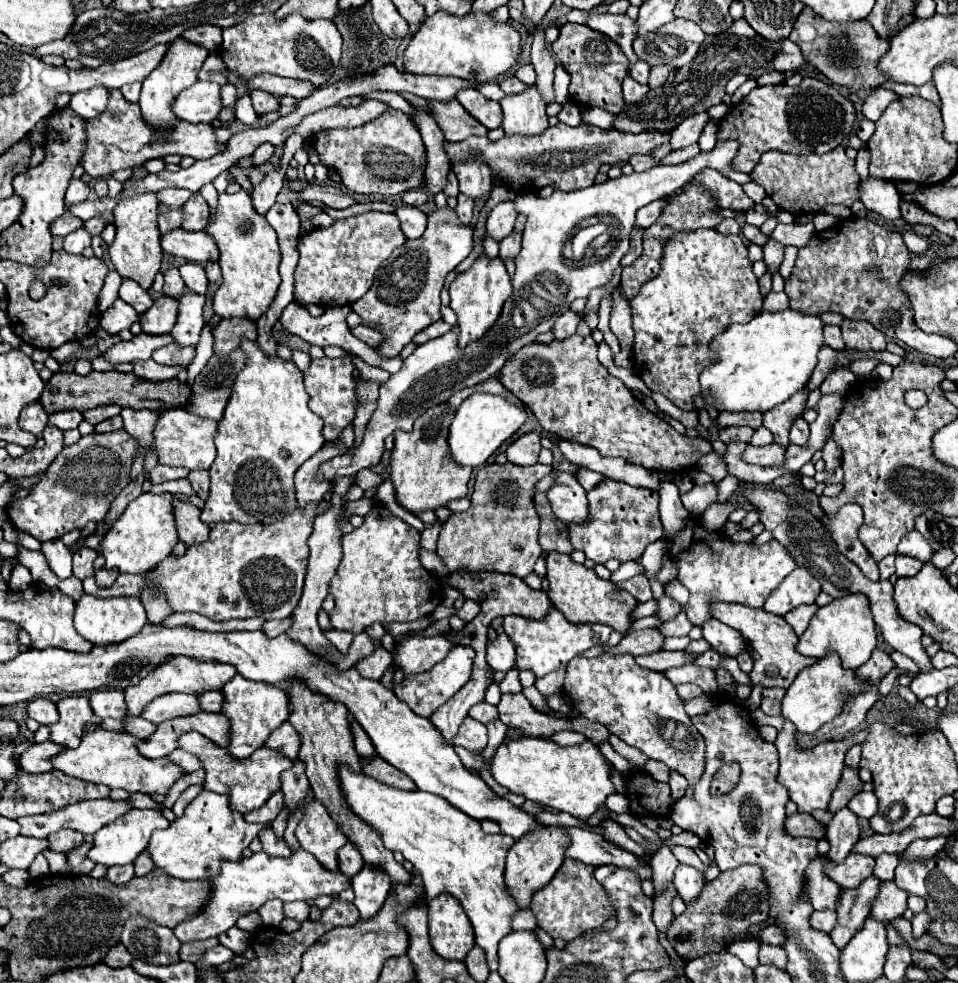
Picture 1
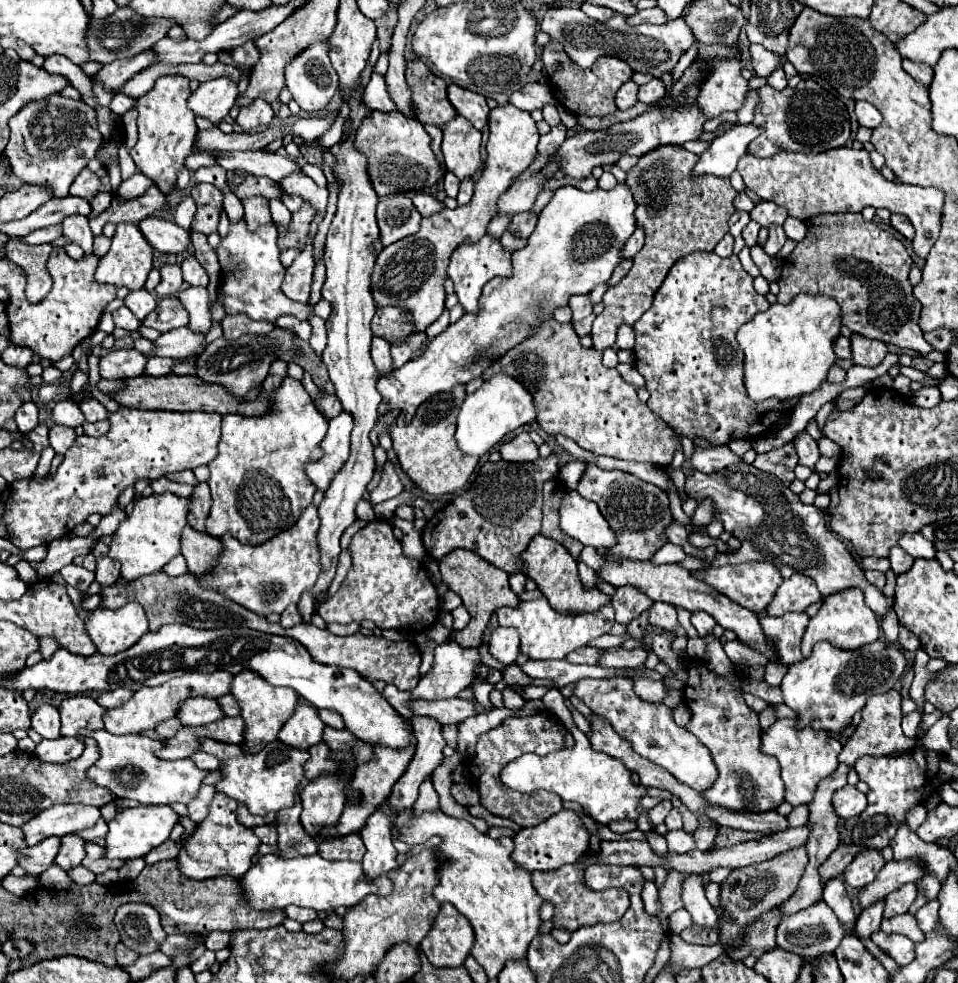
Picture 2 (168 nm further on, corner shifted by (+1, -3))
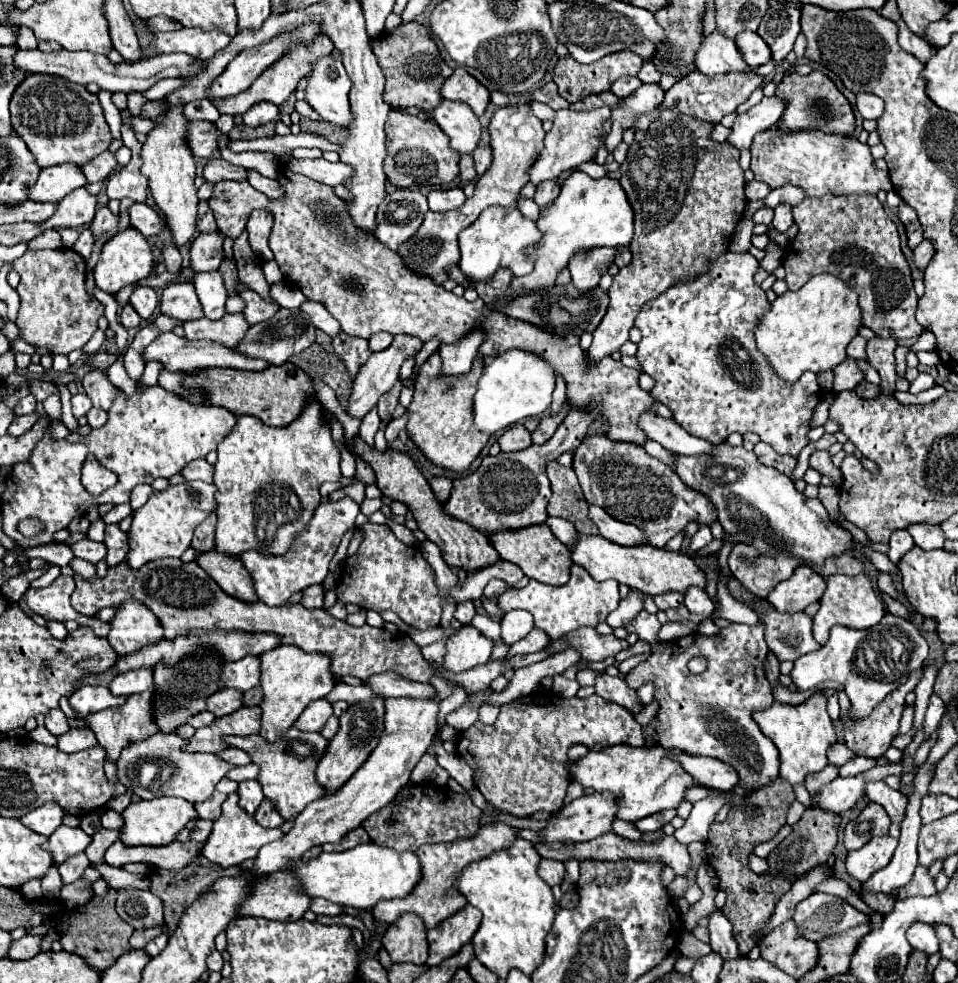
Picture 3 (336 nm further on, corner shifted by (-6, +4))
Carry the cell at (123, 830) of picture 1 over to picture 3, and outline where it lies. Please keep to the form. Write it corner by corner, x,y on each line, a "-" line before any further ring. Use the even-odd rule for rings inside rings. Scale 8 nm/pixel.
152,798
142,800
138,804
130,804
124,812
124,830
120,840
128,846
166,846
176,840
178,832
186,828
186,824
198,818
194,806
182,798

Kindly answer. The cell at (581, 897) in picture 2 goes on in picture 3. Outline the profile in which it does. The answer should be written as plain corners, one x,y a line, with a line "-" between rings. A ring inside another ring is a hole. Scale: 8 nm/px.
540,860
538,864
538,876
548,882
550,886
556,886
564,878
564,864
558,860

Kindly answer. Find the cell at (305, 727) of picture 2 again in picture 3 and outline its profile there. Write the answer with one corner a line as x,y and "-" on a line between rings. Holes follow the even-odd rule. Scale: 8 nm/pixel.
314,700
296,720
296,728
298,730
306,730
306,732
320,732
320,728
326,724
326,720
334,714
332,704
322,700

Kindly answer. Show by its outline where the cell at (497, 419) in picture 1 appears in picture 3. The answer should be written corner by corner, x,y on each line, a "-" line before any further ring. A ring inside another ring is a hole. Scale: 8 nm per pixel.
508,350
494,358
478,382
478,392
474,396
474,424
478,430
494,434
518,420
540,416
552,402
554,392
554,368
538,354
526,350

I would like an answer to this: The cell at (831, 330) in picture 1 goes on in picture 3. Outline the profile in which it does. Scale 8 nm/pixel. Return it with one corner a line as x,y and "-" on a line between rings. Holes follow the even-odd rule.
856,336
848,346
848,356
854,360
866,360
866,342
868,342
866,338

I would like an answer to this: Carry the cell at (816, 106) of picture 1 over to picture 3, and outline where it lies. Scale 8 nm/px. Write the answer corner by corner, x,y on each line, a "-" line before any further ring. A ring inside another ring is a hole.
812,70
808,76
790,74
784,76
780,82
776,96
784,98
788,102
780,128
782,130
804,130
804,128
818,128
822,132
838,132
838,134
852,134
854,132
854,114
850,108
850,102
846,96
836,88
836,84
822,74
820,70

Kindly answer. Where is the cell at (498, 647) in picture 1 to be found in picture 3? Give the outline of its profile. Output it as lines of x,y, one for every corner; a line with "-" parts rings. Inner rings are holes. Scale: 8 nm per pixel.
512,610
504,614
500,624
502,624
502,640
506,644
514,644
522,640
534,628
534,620
528,610

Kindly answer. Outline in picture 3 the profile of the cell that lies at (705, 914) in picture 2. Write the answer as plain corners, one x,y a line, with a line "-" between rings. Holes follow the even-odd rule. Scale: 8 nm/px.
714,912
710,916
708,930
710,930
710,946
712,946
714,952
718,952
726,960
734,960
734,958
740,956
738,944
734,942
730,920
724,914

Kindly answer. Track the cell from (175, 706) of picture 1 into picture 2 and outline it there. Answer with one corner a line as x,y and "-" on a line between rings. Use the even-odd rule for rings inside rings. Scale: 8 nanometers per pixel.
191,697
179,707
179,713
175,717
183,721
183,725
205,725
205,723
217,721
219,717
223,717
223,713
215,699

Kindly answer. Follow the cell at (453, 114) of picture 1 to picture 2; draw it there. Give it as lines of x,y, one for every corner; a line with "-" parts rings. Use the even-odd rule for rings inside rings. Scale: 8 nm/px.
419,59
407,63
405,77
413,91
413,103
417,119
421,123
429,123
443,129
447,121
453,121
457,113
447,99
447,83
441,77
433,75

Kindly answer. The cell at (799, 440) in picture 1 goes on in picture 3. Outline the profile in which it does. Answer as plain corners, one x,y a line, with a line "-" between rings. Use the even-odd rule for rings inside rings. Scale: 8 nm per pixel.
820,450
820,452
814,452
810,456
810,468
814,468
816,472
820,472
822,476
828,476
834,480
836,486
842,484
842,472
832,464
832,458
826,450

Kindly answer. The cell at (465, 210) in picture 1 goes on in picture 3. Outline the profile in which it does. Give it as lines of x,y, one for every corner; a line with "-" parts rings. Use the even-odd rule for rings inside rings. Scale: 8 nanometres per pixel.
488,144
486,146
478,146
474,150
474,162
476,162
476,172
478,174
484,174
488,170
488,166
492,162
492,150
490,150

